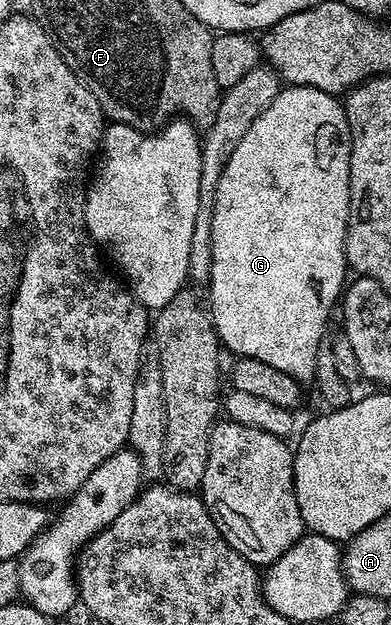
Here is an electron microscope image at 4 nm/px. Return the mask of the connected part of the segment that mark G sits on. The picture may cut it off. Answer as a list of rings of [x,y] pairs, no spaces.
[[[286,85],[279,92],[279,96],[275,96],[275,100],[267,104],[259,120],[255,120],[251,128],[247,128],[243,140],[239,140],[235,152],[231,152],[231,160],[227,160],[227,168],[223,168],[223,176],[219,176],[219,184],[215,190],[211,216],[213,263],[207,283],[207,289],[209,289],[207,309],[213,320],[213,328],[217,332],[222,347],[229,349],[237,358],[263,360],[263,364],[271,364],[271,368],[279,368],[279,372],[287,372],[287,376],[291,376],[302,384],[313,382],[317,351],[326,341],[325,325],[329,322],[329,313],[332,310],[334,313],[347,286],[345,233],[349,227],[349,161],[352,143],[353,137],[347,124],[345,107],[334,95],[310,86]]]

